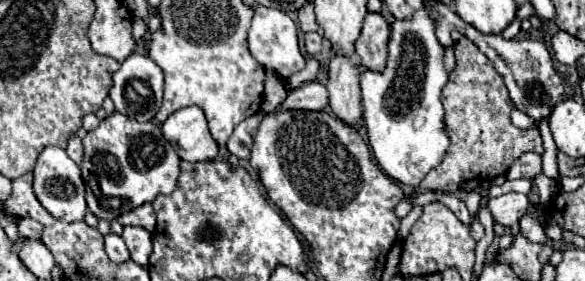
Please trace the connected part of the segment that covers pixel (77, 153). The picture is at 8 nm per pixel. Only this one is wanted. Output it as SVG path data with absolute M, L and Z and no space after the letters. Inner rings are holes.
M70 137L70 141L68 141L68 155L70 155L70 159L72 161L76 161L78 165L82 163L82 157L84 157L84 149L82 149L82 141L80 141L80 137Z

